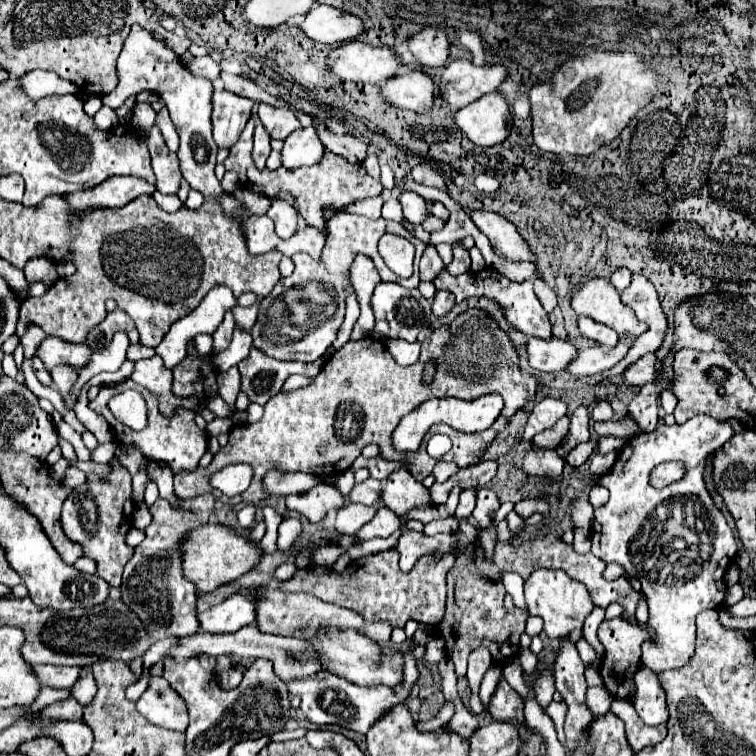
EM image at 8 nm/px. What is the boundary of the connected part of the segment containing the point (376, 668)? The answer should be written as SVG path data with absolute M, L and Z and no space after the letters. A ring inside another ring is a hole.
M320 628L314 638L306 638L314 648L318 660L322 662L322 670L346 678L354 684L386 684L394 686L402 680L402 652L394 648L380 648L368 636L356 630L336 630L336 628Z

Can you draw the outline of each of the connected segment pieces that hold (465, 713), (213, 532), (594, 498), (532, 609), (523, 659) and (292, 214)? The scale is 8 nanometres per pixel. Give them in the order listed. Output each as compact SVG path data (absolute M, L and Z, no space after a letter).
M454 698L454 704L456 704L456 714L446 724L446 728L468 740L472 732L478 728L478 718L460 702L460 698Z
M218 522L204 524L196 530L190 530L184 534L182 550L182 566L184 566L184 578L188 578L198 592L212 592L214 588L228 584L258 564L262 552L258 544L252 544L250 540L236 534L232 528L226 528Z
M594 486L594 488L590 490L588 500L590 500L590 504L592 504L594 508L604 506L604 504L608 502L608 490L606 490L606 488L602 488L602 486Z
M534 570L524 582L524 596L528 612L544 620L544 632L548 638L568 638L574 630L582 630L584 618L594 608L588 590L580 582L568 578L562 570Z
M522 650L520 652L520 664L522 664L522 670L532 674L536 670L536 664L538 664L538 658L530 652L530 650Z
M274 200L268 210L268 216L274 220L276 234L280 238L292 238L292 234L296 234L298 214L286 200Z

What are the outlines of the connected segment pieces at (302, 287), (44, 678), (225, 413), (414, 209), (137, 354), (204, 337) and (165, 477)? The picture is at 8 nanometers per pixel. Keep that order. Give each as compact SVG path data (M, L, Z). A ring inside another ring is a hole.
M340 212L328 220L328 230L330 230L330 236L328 236L326 248L322 252L322 262L312 260L308 254L294 254L292 256L292 262L294 262L292 276L282 278L274 286L270 296L260 300L258 320L252 328L252 340L260 352L264 352L276 360L316 362L332 346L332 342L336 340L338 328L344 322L344 310L346 310L344 286L350 284L348 268L350 268L356 254L370 257L384 282L396 282L404 288L416 288L420 284L418 260L420 260L426 244L422 244L418 238L414 238L404 226L390 222L390 220L384 220L384 218L368 220L364 216ZM384 234L404 236L406 240L410 240L416 246L414 274L408 280L396 276L378 254L378 240ZM314 292L316 292L316 296L314 296Z
M36 664L32 666L32 670L36 670L36 678L40 678L40 684L50 688L70 688L80 672L80 668L48 666L48 664Z
M220 396L215 397L214 399L210 399L206 407L209 408L216 417L219 418L230 418L232 415L232 412L229 408L229 406L220 398Z
M410 190L408 192L402 192L398 196L398 200L400 200L400 206L402 206L404 218L408 222L412 222L412 224L422 224L426 220L426 216L430 214L430 206L416 192L410 192Z
M130 344L128 352L126 352L126 358L132 362L142 360L142 358L152 358L152 356L154 356L154 350L148 346L142 346L142 344Z
M200 334L200 336L194 338L194 344L196 344L200 356L208 356L208 354L212 354L212 336L208 336L208 334Z
M150 462L148 464L148 478L152 482L158 484L160 488L160 498L166 498L168 502L172 502L172 506L180 508L178 504L178 496L172 490L172 470L168 466L162 466L158 462Z

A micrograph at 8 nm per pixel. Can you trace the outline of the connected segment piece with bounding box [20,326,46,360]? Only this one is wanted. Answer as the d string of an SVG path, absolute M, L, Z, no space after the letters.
M32 326L26 334L24 334L24 338L20 340L22 342L22 348L24 348L24 358L34 358L36 356L36 350L38 350L38 344L40 344L40 340L44 340L46 338L46 334L44 332L40 332L36 326Z

